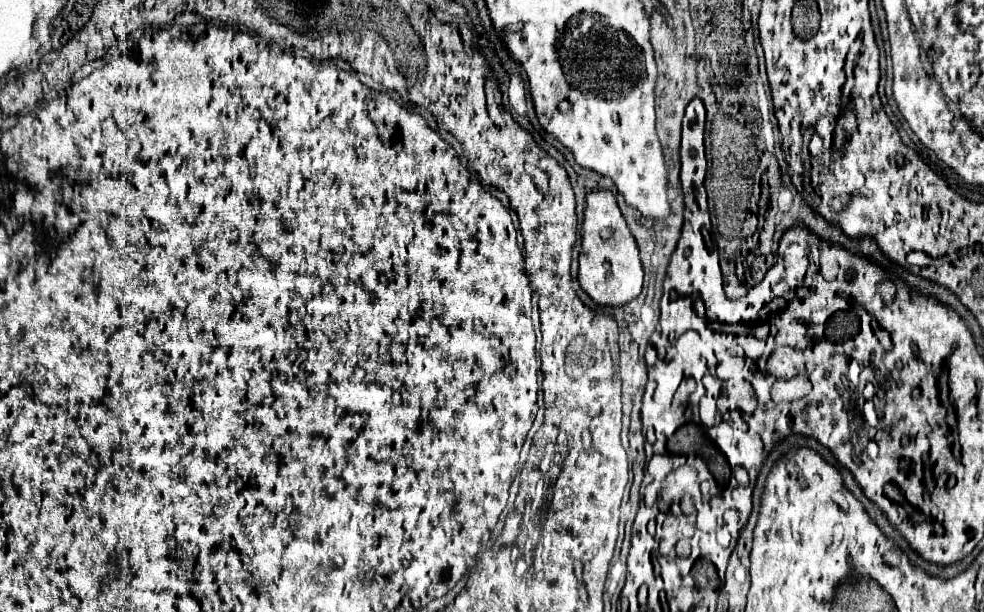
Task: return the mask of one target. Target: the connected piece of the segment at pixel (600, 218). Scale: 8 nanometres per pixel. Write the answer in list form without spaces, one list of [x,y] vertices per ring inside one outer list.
[[[601,190],[587,194],[579,254],[579,284],[599,306],[623,306],[641,292],[643,266],[639,260],[639,250],[611,192]]]

